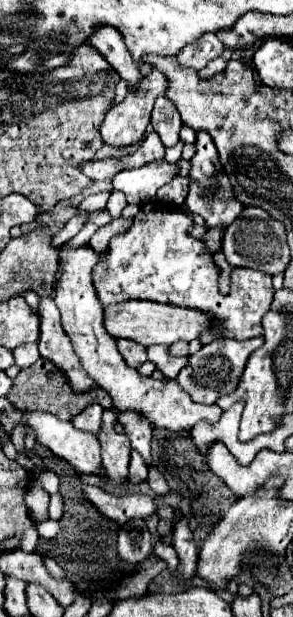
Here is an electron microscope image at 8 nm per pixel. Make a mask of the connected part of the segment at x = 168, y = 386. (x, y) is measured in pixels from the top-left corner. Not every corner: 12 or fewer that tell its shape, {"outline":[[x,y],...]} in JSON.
{"outline":[[88,244],[58,248],[54,302],[84,370],[118,410],[188,434],[220,418],[176,380],[130,368],[102,326]]}

